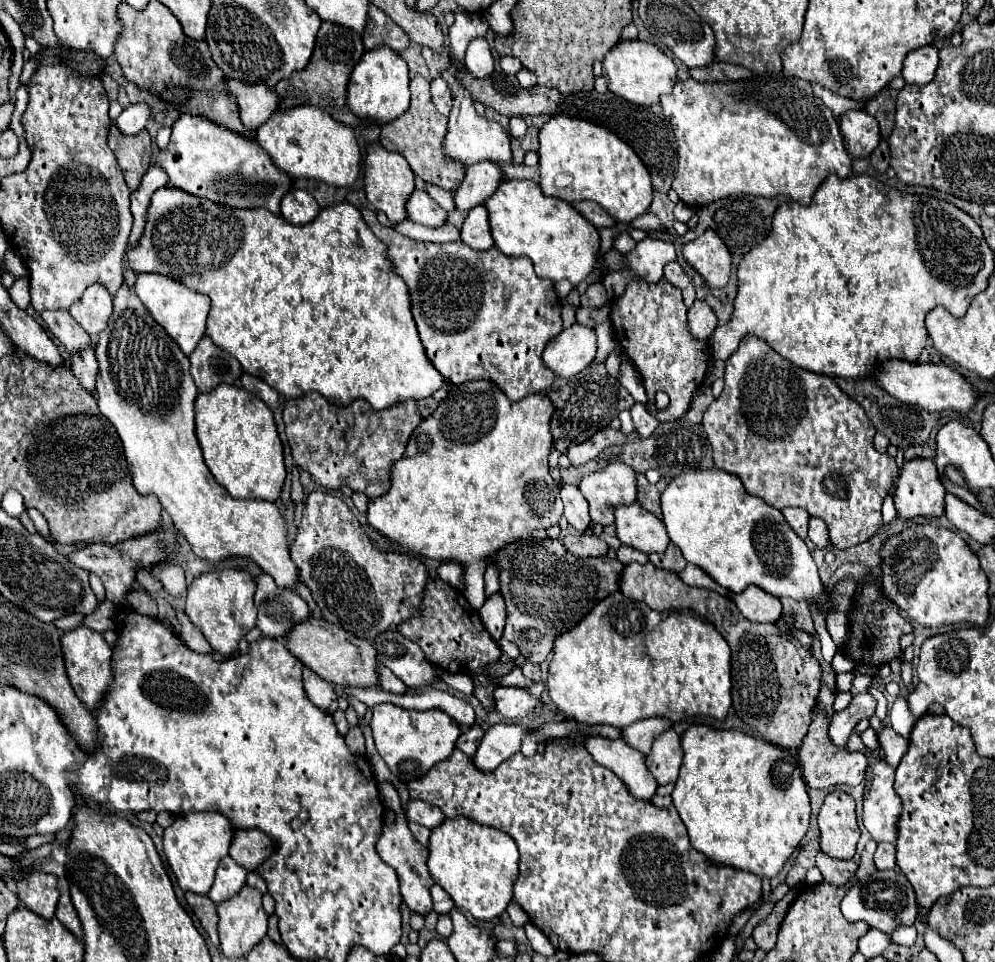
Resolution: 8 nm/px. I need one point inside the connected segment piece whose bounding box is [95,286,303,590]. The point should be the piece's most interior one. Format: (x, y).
(144, 388)

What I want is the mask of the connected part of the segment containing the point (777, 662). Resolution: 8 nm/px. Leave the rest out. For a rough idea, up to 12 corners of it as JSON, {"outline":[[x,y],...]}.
{"outline":[[651,562],[619,590],[689,610],[731,646],[735,714],[799,750],[821,688],[813,654],[735,602]]}

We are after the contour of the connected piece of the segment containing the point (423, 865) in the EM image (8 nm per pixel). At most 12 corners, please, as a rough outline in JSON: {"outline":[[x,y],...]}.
{"outline":[[395,786],[379,796],[397,812],[377,852],[397,872],[409,910],[433,910],[429,852],[409,832]]}

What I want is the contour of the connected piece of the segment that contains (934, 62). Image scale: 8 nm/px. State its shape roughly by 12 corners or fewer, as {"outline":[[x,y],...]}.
{"outline":[[923,46],[907,54],[907,84],[927,84],[939,68],[939,50]]}

